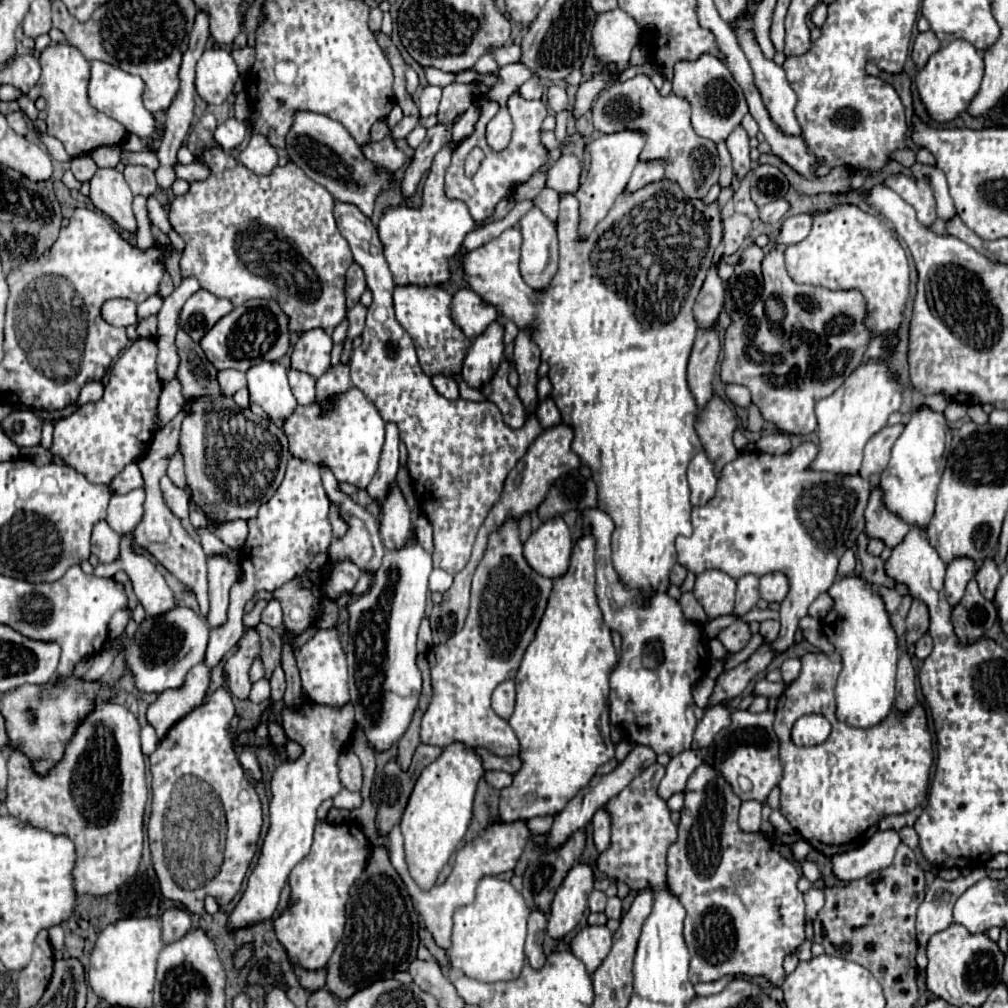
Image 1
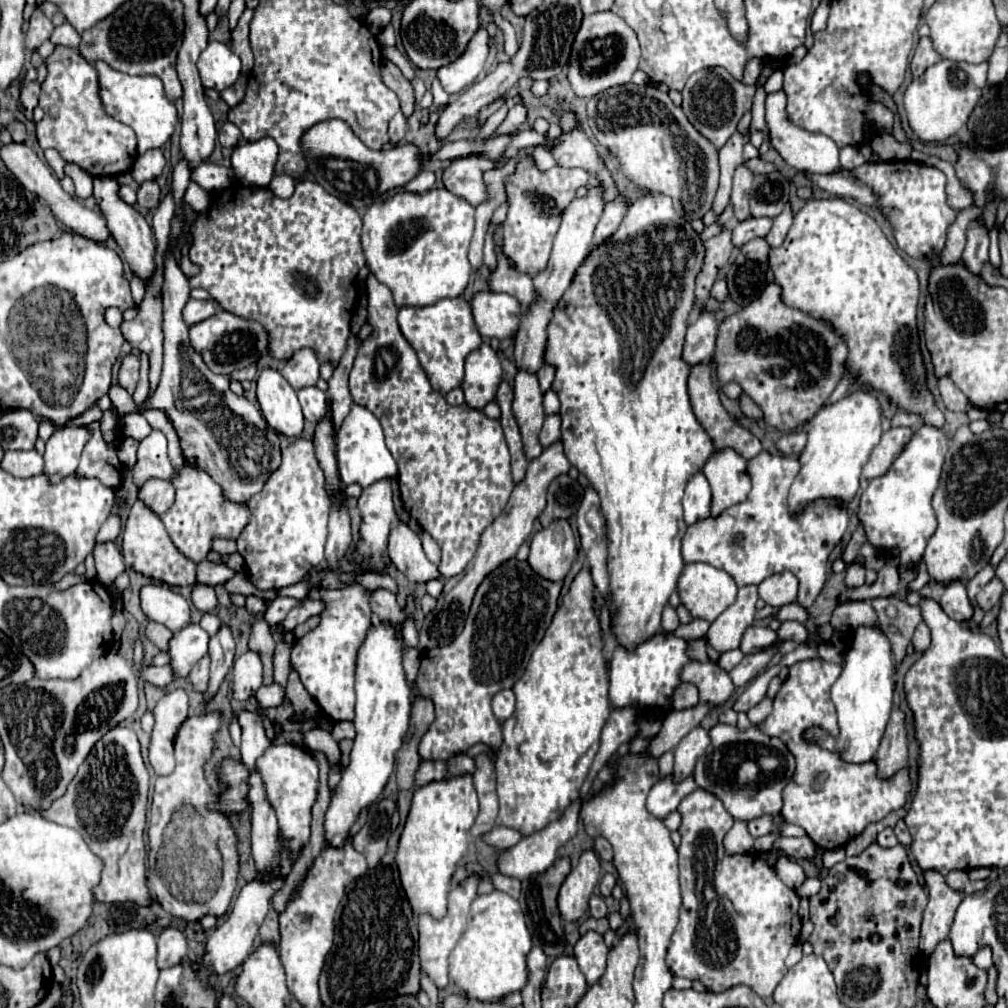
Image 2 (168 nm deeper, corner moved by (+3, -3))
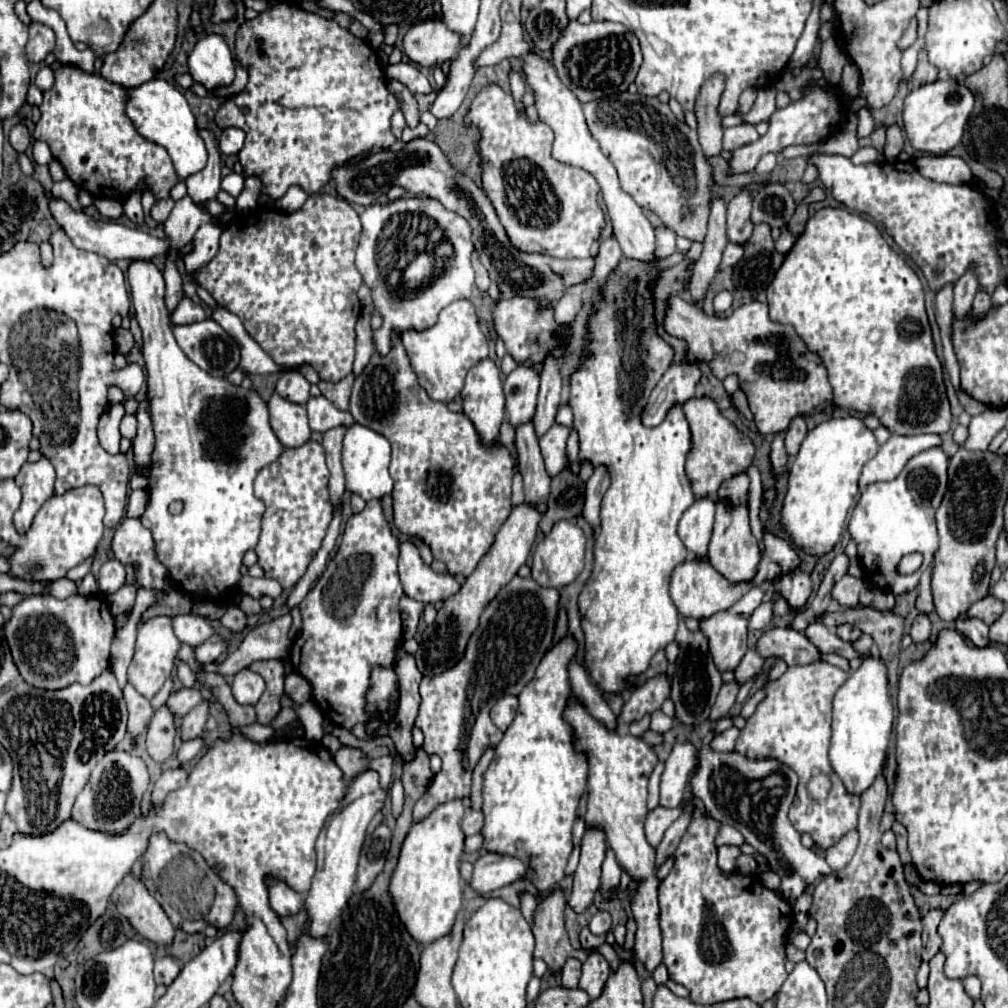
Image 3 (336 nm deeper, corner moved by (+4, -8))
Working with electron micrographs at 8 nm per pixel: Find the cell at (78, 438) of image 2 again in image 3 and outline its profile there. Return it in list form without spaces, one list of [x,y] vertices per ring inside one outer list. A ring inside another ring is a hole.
[[[41,457],[37,463],[25,463],[15,477],[17,487],[21,489],[21,505],[13,515],[13,525],[17,533],[25,533],[41,505],[53,497],[53,483],[55,483],[55,469],[49,459]]]

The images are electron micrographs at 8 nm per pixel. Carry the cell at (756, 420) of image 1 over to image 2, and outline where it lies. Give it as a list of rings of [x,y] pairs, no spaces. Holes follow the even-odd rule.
[[[746,394],[740,396],[740,408],[742,408],[742,412],[744,412],[748,418],[752,418],[752,420],[762,420],[762,410],[760,410]]]

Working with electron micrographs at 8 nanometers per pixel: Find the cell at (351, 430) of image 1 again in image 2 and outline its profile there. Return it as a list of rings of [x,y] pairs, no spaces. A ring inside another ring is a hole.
[[[354,404],[350,414],[344,418],[342,426],[336,432],[336,458],[338,458],[338,472],[342,484],[360,484],[362,488],[378,482],[380,478],[396,476],[396,460],[392,458],[390,450],[384,444],[384,434],[378,418],[364,406]]]

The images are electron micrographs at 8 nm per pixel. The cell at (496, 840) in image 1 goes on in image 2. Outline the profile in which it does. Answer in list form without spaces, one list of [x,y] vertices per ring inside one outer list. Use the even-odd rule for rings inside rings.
[[[476,872],[468,874],[468,878],[458,884],[454,890],[450,890],[448,894],[448,912],[444,918],[436,920],[430,914],[420,914],[418,916],[418,932],[420,932],[420,940],[418,940],[418,956],[420,956],[420,964],[422,970],[430,976],[430,980],[438,986],[444,988],[448,984],[448,954],[454,950],[460,934],[466,928],[466,918],[468,918],[468,910],[472,900],[478,894],[478,884],[480,884],[480,876]]]

